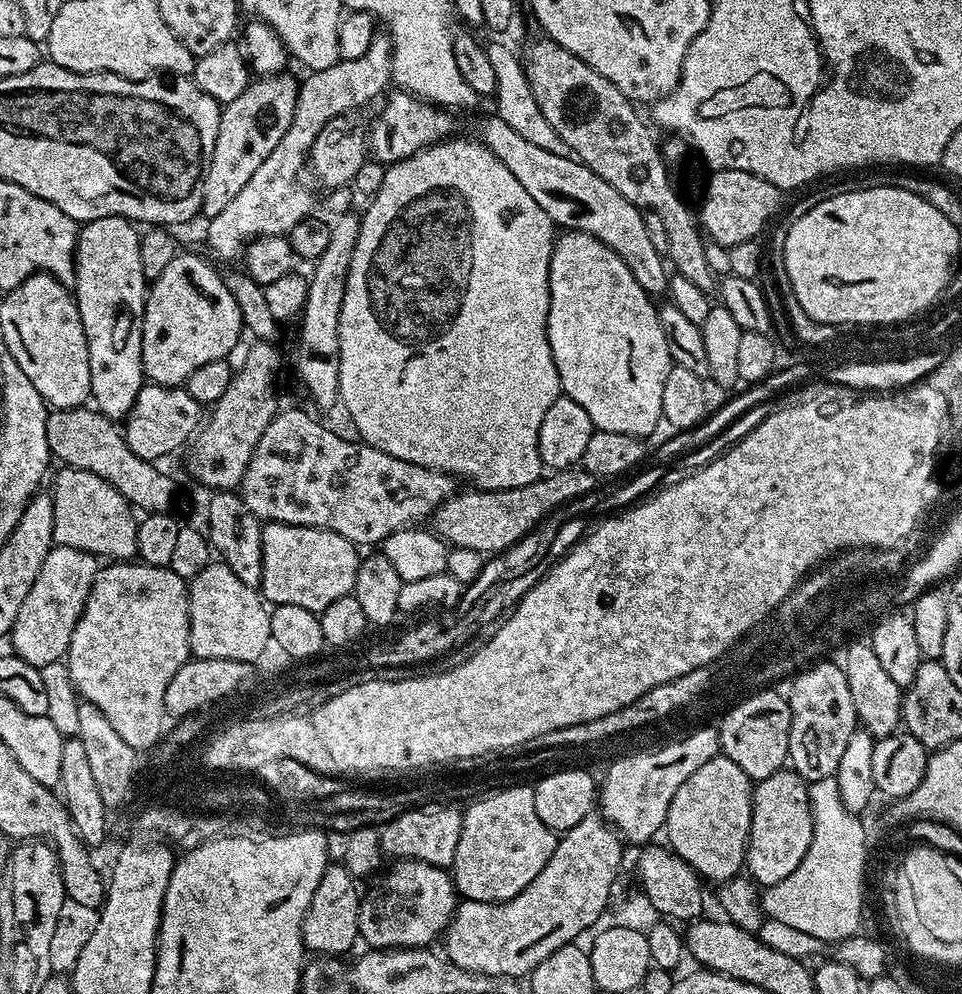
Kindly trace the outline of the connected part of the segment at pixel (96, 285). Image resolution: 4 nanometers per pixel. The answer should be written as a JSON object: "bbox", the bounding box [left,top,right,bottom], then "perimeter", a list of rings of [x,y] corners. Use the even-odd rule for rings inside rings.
{"bbox":[74,216,150,422],"perimeter":[[[107,216],[87,221],[79,229],[76,238],[74,295],[90,354],[90,390],[92,391],[90,400],[95,411],[102,413],[106,419],[113,422],[120,422],[128,417],[138,398],[138,390],[142,390],[142,386],[146,383],[142,360],[142,336],[144,301],[150,281],[142,270],[140,237],[141,233],[133,221],[126,219],[125,216]]]}

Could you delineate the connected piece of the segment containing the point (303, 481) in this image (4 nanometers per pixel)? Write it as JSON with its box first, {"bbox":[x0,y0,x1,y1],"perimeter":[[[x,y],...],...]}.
{"bbox":[238,408,457,546],"perimeter":[[[300,408],[277,411],[262,438],[258,438],[258,446],[238,489],[246,506],[250,506],[250,514],[269,524],[330,530],[342,534],[342,538],[357,546],[380,546],[390,534],[409,525],[419,525],[424,519],[427,521],[443,503],[457,494],[457,481],[447,472],[418,466],[414,462],[402,462],[402,458],[394,458],[394,454],[386,454],[386,450],[353,440],[339,436],[334,429],[327,428],[322,421],[315,420]]]}

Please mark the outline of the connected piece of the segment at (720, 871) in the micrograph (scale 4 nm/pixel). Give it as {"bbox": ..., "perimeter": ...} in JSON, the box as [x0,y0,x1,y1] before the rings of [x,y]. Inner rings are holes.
{"bbox":[666,754,753,882],"perimeter":[[[722,754],[706,762],[702,770],[690,774],[690,778],[686,778],[682,786],[678,786],[678,794],[674,794],[674,802],[670,802],[668,811],[666,833],[668,832],[669,841],[667,840],[667,843],[676,855],[686,861],[697,876],[705,881],[725,882],[741,875],[745,867],[744,854],[748,851],[753,787],[753,781],[749,780],[748,775],[738,770],[738,766],[734,766],[734,762],[730,762],[730,758]]]}

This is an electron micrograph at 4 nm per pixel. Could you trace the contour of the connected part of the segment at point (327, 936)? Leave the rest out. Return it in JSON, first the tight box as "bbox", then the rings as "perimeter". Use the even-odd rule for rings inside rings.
{"bbox":[302,863,362,958],"perimeter":[[[329,863],[322,874],[322,882],[318,882],[318,890],[314,890],[314,898],[310,898],[310,906],[302,922],[302,938],[309,953],[340,958],[343,952],[350,951],[358,944],[362,896],[359,891],[356,893],[356,884],[357,879],[343,863]]]}

